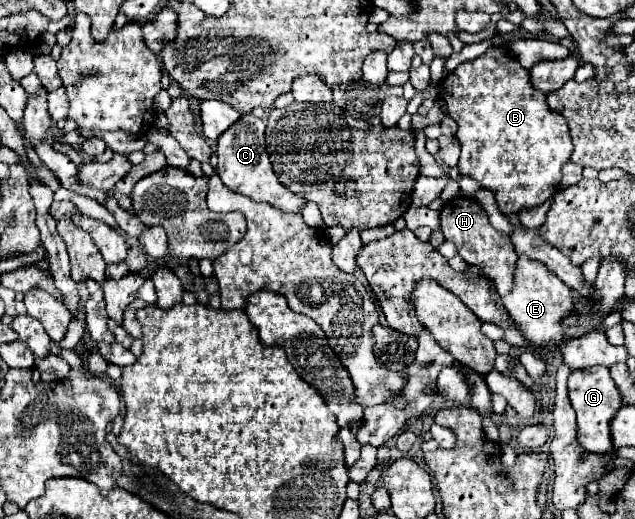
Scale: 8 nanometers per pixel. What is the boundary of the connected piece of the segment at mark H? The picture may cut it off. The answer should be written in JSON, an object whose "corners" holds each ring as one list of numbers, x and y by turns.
{"corners":[[458,196,450,202,446,202,442,212,440,212,440,224,442,224,444,238,448,242,456,244,460,258,466,260,468,264,480,266,482,272,490,280,494,280,500,296,506,296,510,292,510,288,514,288,512,280,514,280,514,266,516,266,516,260,518,260,514,246,508,238,504,238,498,230,492,228,492,224,488,222,486,210,476,200,466,198,466,196]]}

